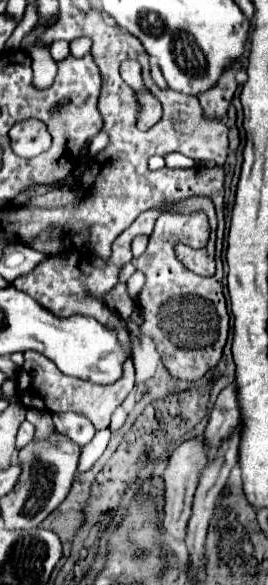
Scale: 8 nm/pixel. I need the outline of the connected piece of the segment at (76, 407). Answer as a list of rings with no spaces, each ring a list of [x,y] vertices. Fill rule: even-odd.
[[[24,352],[24,364],[18,370],[18,402],[26,408],[36,408],[36,410],[50,410],[50,414],[60,414],[60,412],[76,412],[86,416],[96,430],[108,428],[110,424],[110,416],[114,414],[114,410],[124,402],[124,398],[130,394],[130,390],[134,388],[134,364],[132,360],[124,360],[122,364],[124,372],[122,378],[110,386],[102,386],[102,384],[92,384],[92,382],[84,382],[80,378],[70,378],[64,376],[54,364],[52,360],[48,360],[44,354],[40,352]],[[28,388],[30,392],[34,392],[40,400],[28,400]]]

